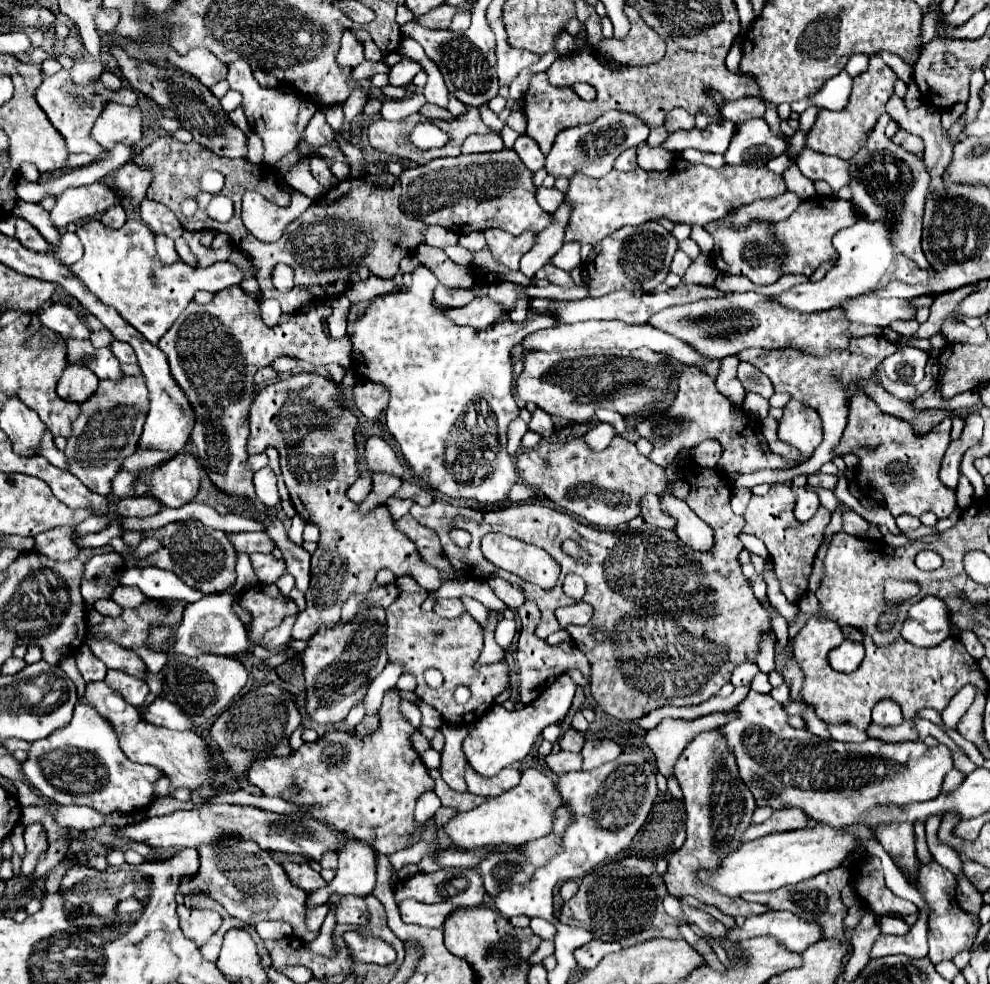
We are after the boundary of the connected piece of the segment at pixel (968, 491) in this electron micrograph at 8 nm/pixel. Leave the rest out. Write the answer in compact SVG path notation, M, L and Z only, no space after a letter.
M960 476L960 482L958 482L958 488L956 488L956 498L958 498L958 506L960 508L966 508L970 502L972 502L972 494L974 494L974 488L970 484L970 480L966 476Z

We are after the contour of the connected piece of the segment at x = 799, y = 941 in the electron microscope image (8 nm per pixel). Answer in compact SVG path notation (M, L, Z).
M766 912L760 916L746 918L744 926L734 926L728 932L728 940L740 942L756 936L774 936L788 950L802 954L808 946L820 942L824 938L824 930L816 926L816 922L804 922L804 918L796 918L792 912Z

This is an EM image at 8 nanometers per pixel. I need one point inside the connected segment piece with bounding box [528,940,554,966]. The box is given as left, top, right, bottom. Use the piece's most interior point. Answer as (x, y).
(546, 948)

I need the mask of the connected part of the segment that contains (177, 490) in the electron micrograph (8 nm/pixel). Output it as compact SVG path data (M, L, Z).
M178 452L152 472L150 494L164 506L180 508L198 494L200 464L190 452Z

